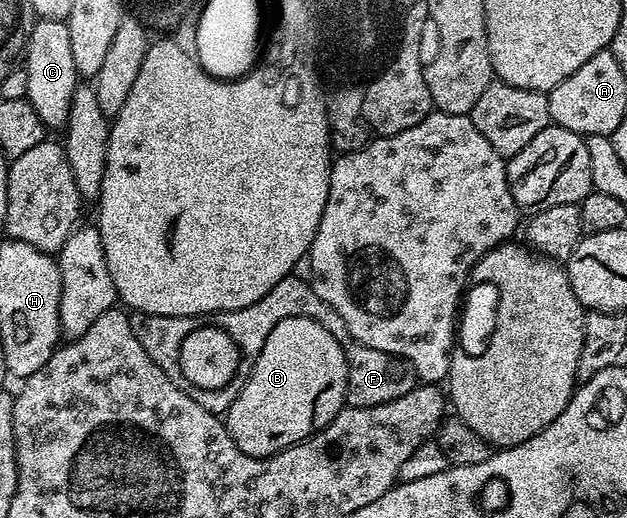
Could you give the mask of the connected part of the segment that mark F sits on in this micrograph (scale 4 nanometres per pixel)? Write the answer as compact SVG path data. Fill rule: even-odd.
M290 276L279 280L279 284L275 284L275 288L271 288L271 292L267 292L267 296L255 300L255 304L251 304L247 308L221 310L218 314L212 315L212 325L221 326L223 332L227 332L231 336L231 340L235 340L235 344L241 349L242 359L252 360L259 356L271 328L275 328L275 324L279 324L279 320L303 316L323 324L323 328L327 328L327 332L331 332L331 336L335 336L335 340L339 340L349 365L348 405L378 406L387 404L391 400L399 400L399 396L407 396L407 392L411 392L414 386L418 385L417 373L406 358L384 354L367 344L355 341L351 332L347 332L339 312L335 312L326 302L319 300L319 296L306 279L304 282L303 279L297 277Z

